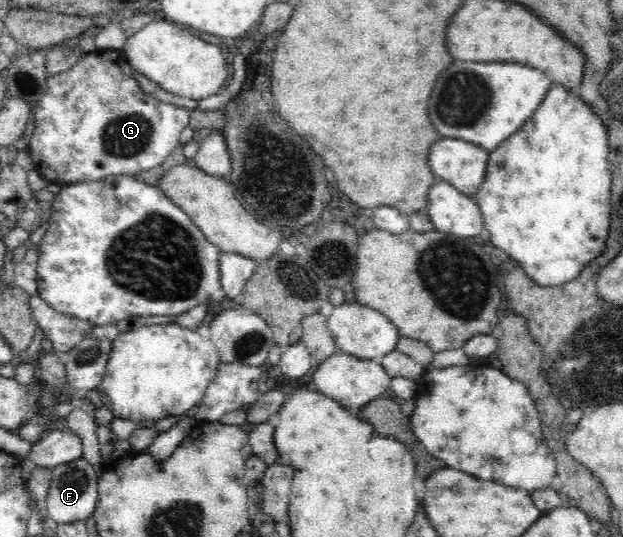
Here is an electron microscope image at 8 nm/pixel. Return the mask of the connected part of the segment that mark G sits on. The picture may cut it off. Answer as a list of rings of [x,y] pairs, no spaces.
[[[96,50],[85,54],[77,60],[77,63],[70,67],[67,71],[62,71],[57,75],[48,75],[47,89],[45,93],[38,99],[35,104],[32,104],[32,117],[34,121],[34,132],[30,139],[27,151],[30,154],[31,161],[34,163],[35,168],[39,171],[40,175],[48,181],[56,182],[57,184],[76,184],[79,182],[92,182],[100,179],[105,179],[109,175],[130,175],[134,176],[141,171],[149,171],[153,167],[161,165],[179,145],[179,135],[190,122],[190,111],[183,107],[171,103],[164,103],[153,95],[146,93],[139,88],[139,84],[133,78],[133,68],[127,61],[125,54],[122,50]]]

